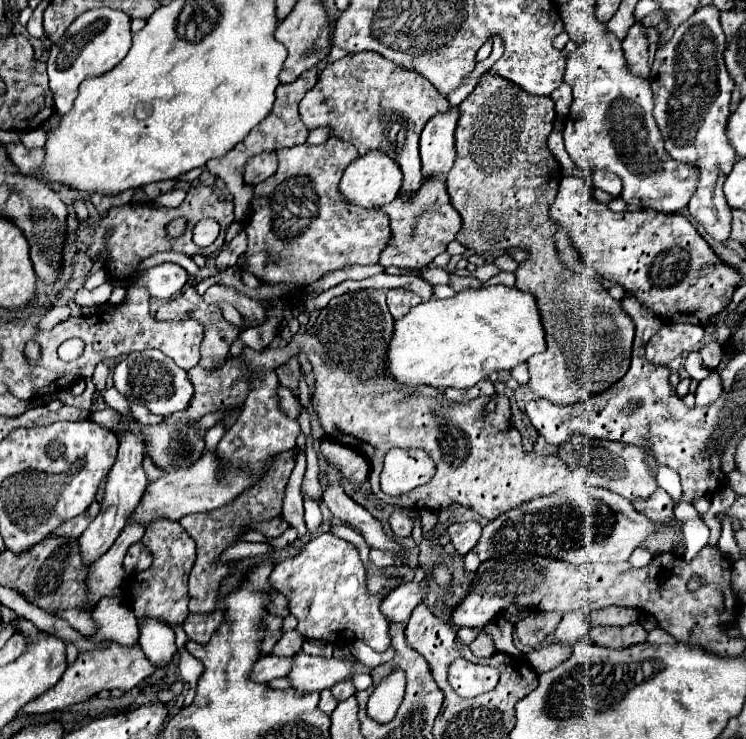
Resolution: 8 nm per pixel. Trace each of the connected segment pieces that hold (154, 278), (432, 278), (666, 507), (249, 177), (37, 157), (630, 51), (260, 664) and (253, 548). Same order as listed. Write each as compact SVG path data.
M164 262L164 264L152 266L150 270L142 272L138 278L152 298L168 300L184 288L188 274L182 266L172 264L172 262Z
M428 268L428 270L422 270L422 278L430 284L448 284L448 272L442 270L442 268Z
M660 488L652 496L648 496L648 498L636 498L636 500L632 500L632 504L634 504L634 508L638 512L642 512L644 516L648 516L656 524L666 524L668 518L674 516L672 514L674 500L670 498L670 494L666 494Z
M262 152L258 156L252 156L246 162L246 170L244 170L244 180L248 184L258 184L264 178L268 178L270 174L274 174L278 168L278 158L276 152Z
M4 144L4 148L22 174L42 172L42 164L44 164L44 156L46 156L44 148L28 150L28 148L24 148L24 144Z
M636 20L624 40L622 40L622 50L624 56L630 64L630 68L634 68L634 72L638 72L640 76L650 76L650 66L648 66L648 36L646 36L646 26L642 24L642 20Z
M274 654L260 656L260 660L254 664L252 680L254 682L270 682L270 680L288 676L292 670L292 664L294 664L292 656L274 656Z
M234 542L230 544L220 560L222 562L228 562L228 560L236 560L236 558L244 558L244 556L258 556L258 554L266 554L266 552L272 552L268 544L252 544L252 542Z

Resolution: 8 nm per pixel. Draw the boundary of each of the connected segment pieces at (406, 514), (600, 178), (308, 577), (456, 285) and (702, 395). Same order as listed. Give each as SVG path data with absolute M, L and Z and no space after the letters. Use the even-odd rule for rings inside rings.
M394 508L390 514L390 528L396 536L410 536L414 528L414 518L410 508Z
M592 170L592 178L594 178L594 188L600 188L600 190L612 194L614 198L620 198L622 182L618 176L604 172L604 170Z
M320 534L294 556L282 560L270 578L278 584L278 592L286 594L290 612L298 618L296 630L304 638L324 638L328 642L362 640L376 652L384 652L390 646L390 624L378 610L382 592L368 592L366 570L354 544L334 534Z
M455 273L450 274L449 287L455 292L459 292L464 288L480 288L481 286L482 282L474 277L460 277Z
M714 370L706 380L702 380L702 382L698 384L698 388L696 388L696 392L694 392L696 404L700 404L700 406L712 404L712 402L718 398L720 392L722 392L722 384L720 384L718 374L716 374L716 370Z

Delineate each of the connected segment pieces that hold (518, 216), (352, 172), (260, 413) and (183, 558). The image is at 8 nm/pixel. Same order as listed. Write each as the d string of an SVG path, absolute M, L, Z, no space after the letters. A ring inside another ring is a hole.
M486 70L480 76L476 88L458 108L460 118L456 128L456 160L452 170L446 174L446 186L452 206L462 216L462 228L456 234L456 240L476 254L512 246L526 248L530 252L528 262L520 264L515 271L515 287L534 292L538 308L542 312L542 324L548 342L546 352L528 360L530 390L534 392L534 396L560 406L578 404L590 396L602 394L612 384L616 384L630 368L634 326L622 312L620 302L610 298L604 286L596 282L592 272L570 272L558 260L558 252L552 242L558 226L548 216L548 208L554 202L562 178L562 170L546 146L546 138L554 130L556 120L552 98L532 96L518 84Z
M370 150L346 166L342 182L340 182L340 192L352 204L358 204L364 208L378 208L378 206L394 200L400 192L400 186L402 186L402 170L398 168L396 160L392 160L384 152Z
M268 372L262 380L256 380L252 386L252 392L248 394L242 412L236 420L236 424L224 434L220 440L216 452L218 456L224 456L226 464L262 464L266 456L274 456L282 450L292 450L296 446L296 438L300 434L300 424L284 414L280 408L278 398L278 376L276 372Z
M168 518L154 520L146 528L142 544L146 548L150 548L154 562L148 570L128 576L130 608L134 610L138 624L142 624L144 618L156 618L164 624L180 626L188 616L188 600L190 600L188 574L196 560L196 544L178 522L168 520ZM130 592L132 592L132 596L130 596Z

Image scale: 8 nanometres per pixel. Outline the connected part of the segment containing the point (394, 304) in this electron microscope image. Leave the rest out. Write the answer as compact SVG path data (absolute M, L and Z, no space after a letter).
M398 288L398 290L388 290L388 308L394 320L400 320L402 316L406 316L410 312L412 306L420 304L422 298L410 290Z

